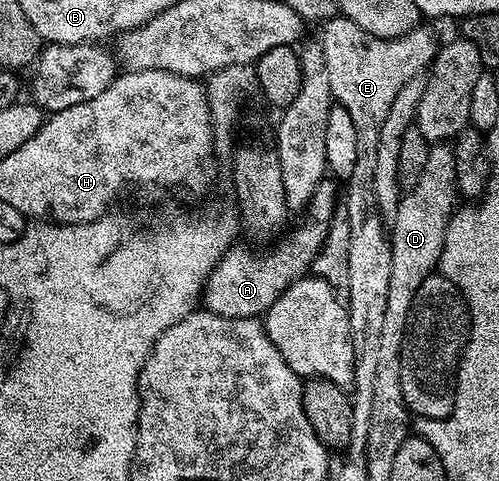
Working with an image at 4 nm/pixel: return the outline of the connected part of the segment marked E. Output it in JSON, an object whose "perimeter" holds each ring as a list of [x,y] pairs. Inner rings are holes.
{"perimeter":[[[344,22],[343,27],[334,31],[331,25],[324,26],[321,42],[325,53],[325,69],[329,69],[331,98],[338,106],[353,117],[357,125],[357,161],[360,165],[368,162],[375,143],[381,137],[382,122],[397,91],[409,77],[424,74],[430,68],[431,60],[441,46],[438,39],[426,25],[414,27],[396,39],[378,39],[373,33],[365,33],[357,25]]]}

